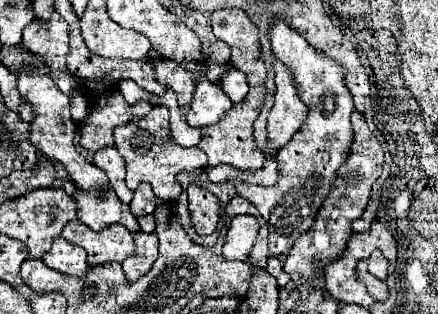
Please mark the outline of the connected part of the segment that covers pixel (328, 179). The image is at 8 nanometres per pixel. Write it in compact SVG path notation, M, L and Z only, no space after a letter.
M282 20L274 22L274 26L270 28L270 34L272 34L272 50L274 50L276 58L290 70L292 80L294 80L296 90L298 90L298 96L308 106L308 118L304 120L302 128L292 136L292 140L278 152L278 174L280 174L280 178L274 186L264 188L264 186L250 186L242 180L228 180L228 182L222 182L218 186L214 184L214 194L218 196L222 208L226 206L226 196L228 198L244 196L248 202L252 202L260 210L260 216L270 224L270 252L272 252L272 256L280 256L280 254L288 252L292 248L292 242L312 226L322 200L330 192L330 186L336 178L336 170L342 166L342 162L348 156L350 142L354 138L352 126L350 126L350 114L354 110L354 104L352 104L350 92L346 90L344 70L340 68L340 64L336 64L334 60L330 60L322 52L316 52L296 30L292 30Z

